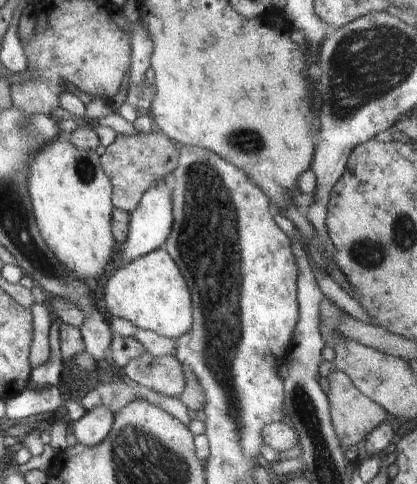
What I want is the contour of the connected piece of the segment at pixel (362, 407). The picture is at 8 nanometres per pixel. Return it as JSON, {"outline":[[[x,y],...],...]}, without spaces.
{"outline":[[[335,370],[326,377],[330,390],[326,393],[328,406],[330,406],[330,420],[336,432],[336,438],[343,448],[355,449],[355,446],[366,439],[366,436],[390,419],[390,416],[376,402],[366,398],[344,372]]]}

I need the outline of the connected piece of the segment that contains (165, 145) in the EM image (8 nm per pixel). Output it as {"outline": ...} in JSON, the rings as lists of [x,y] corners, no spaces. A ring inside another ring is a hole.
{"outline":[[[157,128],[150,134],[137,133],[132,135],[117,134],[115,139],[106,145],[101,156],[101,168],[112,184],[112,206],[132,213],[154,184],[167,180],[167,177],[176,169],[179,160],[179,150]]]}

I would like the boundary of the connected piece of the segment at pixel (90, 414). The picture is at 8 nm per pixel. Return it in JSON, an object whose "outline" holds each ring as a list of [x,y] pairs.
{"outline":[[[97,405],[96,408],[87,410],[80,420],[71,422],[70,432],[74,434],[78,444],[96,448],[111,432],[114,416],[110,408]]]}

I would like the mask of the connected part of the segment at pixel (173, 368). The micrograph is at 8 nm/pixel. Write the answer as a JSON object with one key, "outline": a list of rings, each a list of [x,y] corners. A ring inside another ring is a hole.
{"outline":[[[148,352],[130,360],[125,367],[130,380],[160,392],[165,396],[178,398],[185,388],[184,370],[174,354],[152,356]]]}

